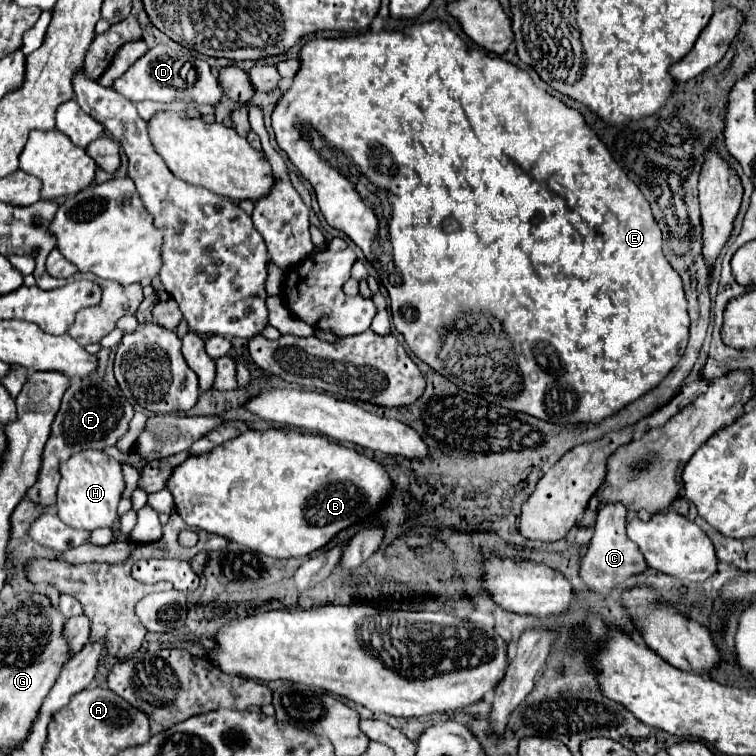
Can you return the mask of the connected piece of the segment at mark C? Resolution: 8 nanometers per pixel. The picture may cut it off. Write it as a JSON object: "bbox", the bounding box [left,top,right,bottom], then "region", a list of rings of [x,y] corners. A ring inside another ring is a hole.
{"bbox":[580,502,648,596],"region":[[[622,502],[602,504],[602,508],[598,510],[596,526],[594,526],[594,536],[590,540],[588,552],[582,558],[580,578],[602,596],[606,596],[608,590],[614,588],[616,584],[634,580],[648,568],[644,562],[644,556],[640,554],[640,550],[636,550],[636,544],[626,538],[626,514],[628,512]]]}

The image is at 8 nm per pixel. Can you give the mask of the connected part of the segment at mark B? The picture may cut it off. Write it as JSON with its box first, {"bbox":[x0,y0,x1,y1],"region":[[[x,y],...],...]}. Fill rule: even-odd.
{"bbox":[164,428,392,558],"region":[[[248,428],[208,454],[190,454],[172,470],[164,488],[172,492],[176,512],[188,526],[220,534],[226,540],[272,558],[290,558],[306,556],[326,546],[340,530],[378,514],[378,508],[392,488],[388,486],[386,474],[382,464],[320,434],[290,428]]]}

